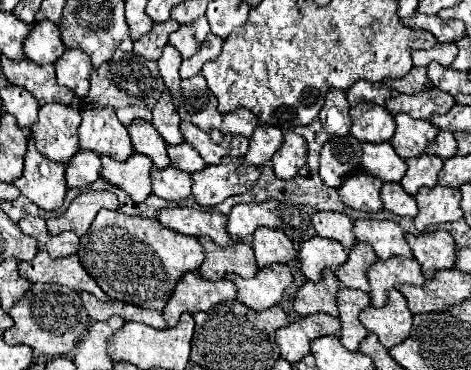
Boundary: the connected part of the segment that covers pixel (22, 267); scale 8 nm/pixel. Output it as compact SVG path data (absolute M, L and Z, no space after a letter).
M39 251L33 261L19 263L19 275L31 283L35 281L57 283L57 285L71 287L75 291L87 291L101 301L109 299L105 291L95 283L95 279L91 279L89 273L81 267L77 255L63 257L63 259L51 259L47 251Z

